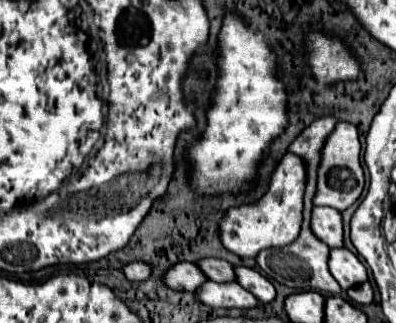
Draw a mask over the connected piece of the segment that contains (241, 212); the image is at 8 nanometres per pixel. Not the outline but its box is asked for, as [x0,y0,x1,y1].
[218,154,306,258]

